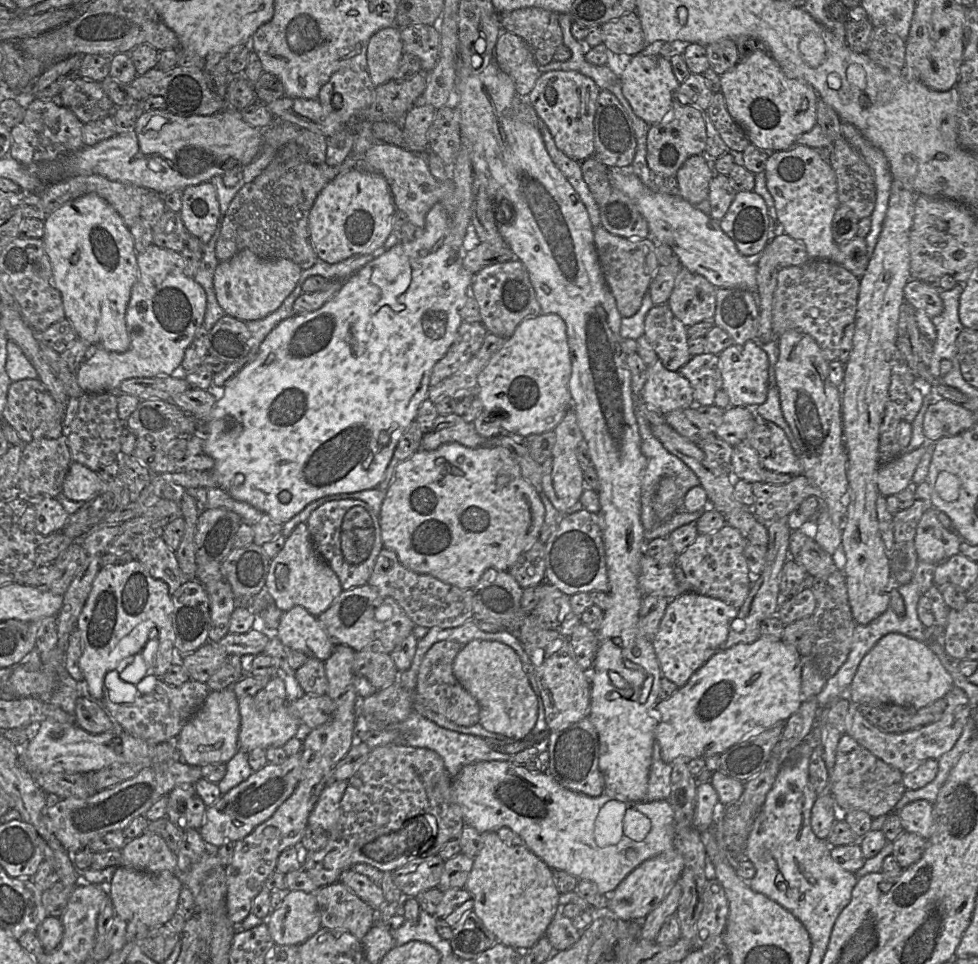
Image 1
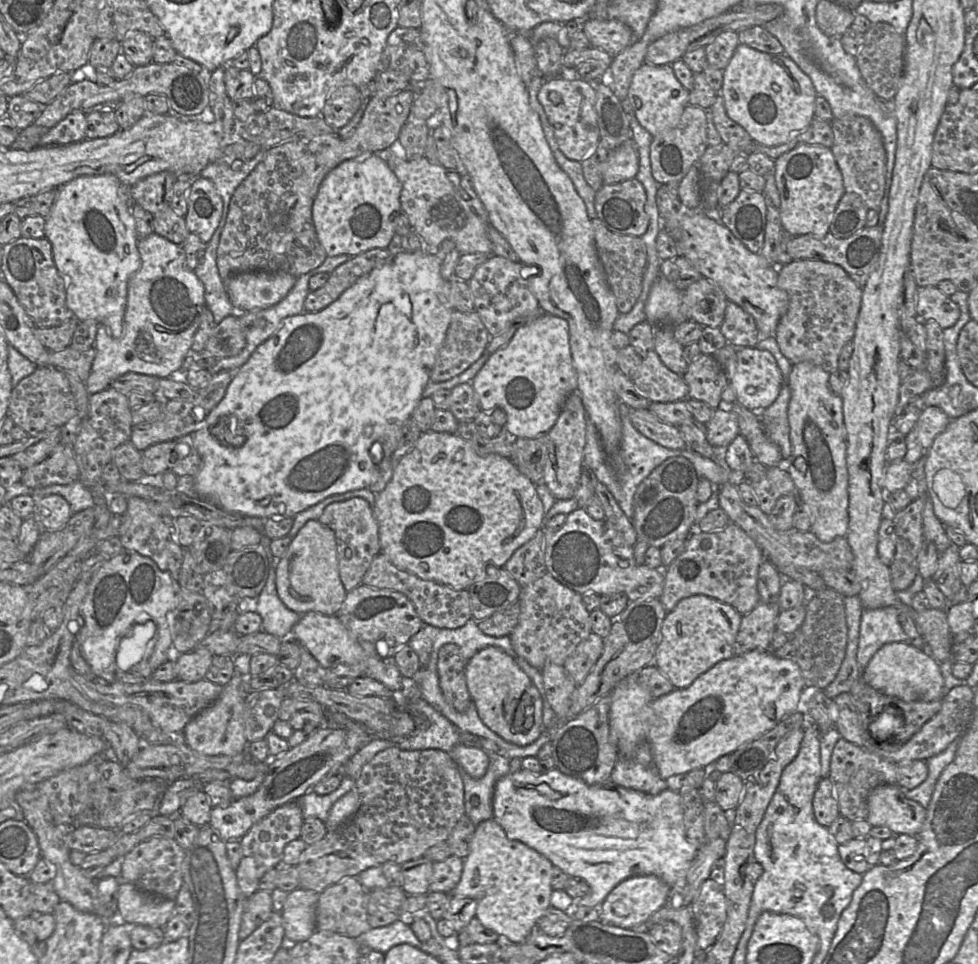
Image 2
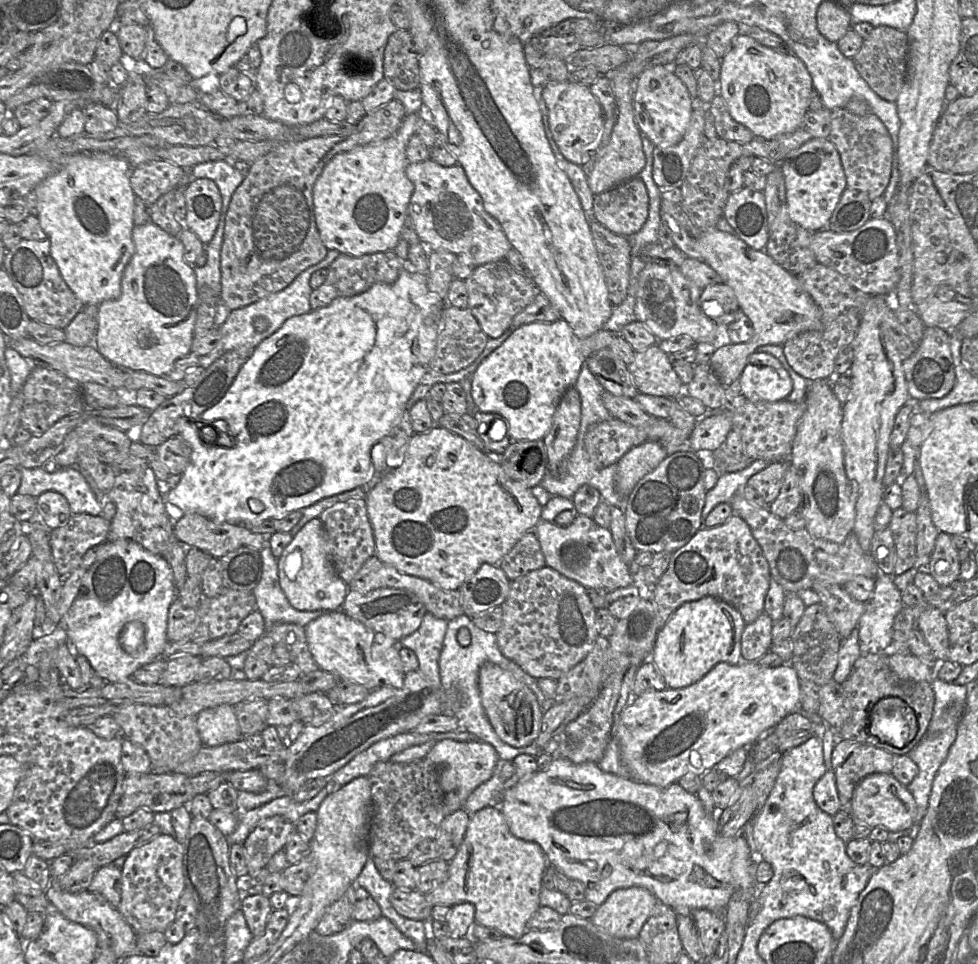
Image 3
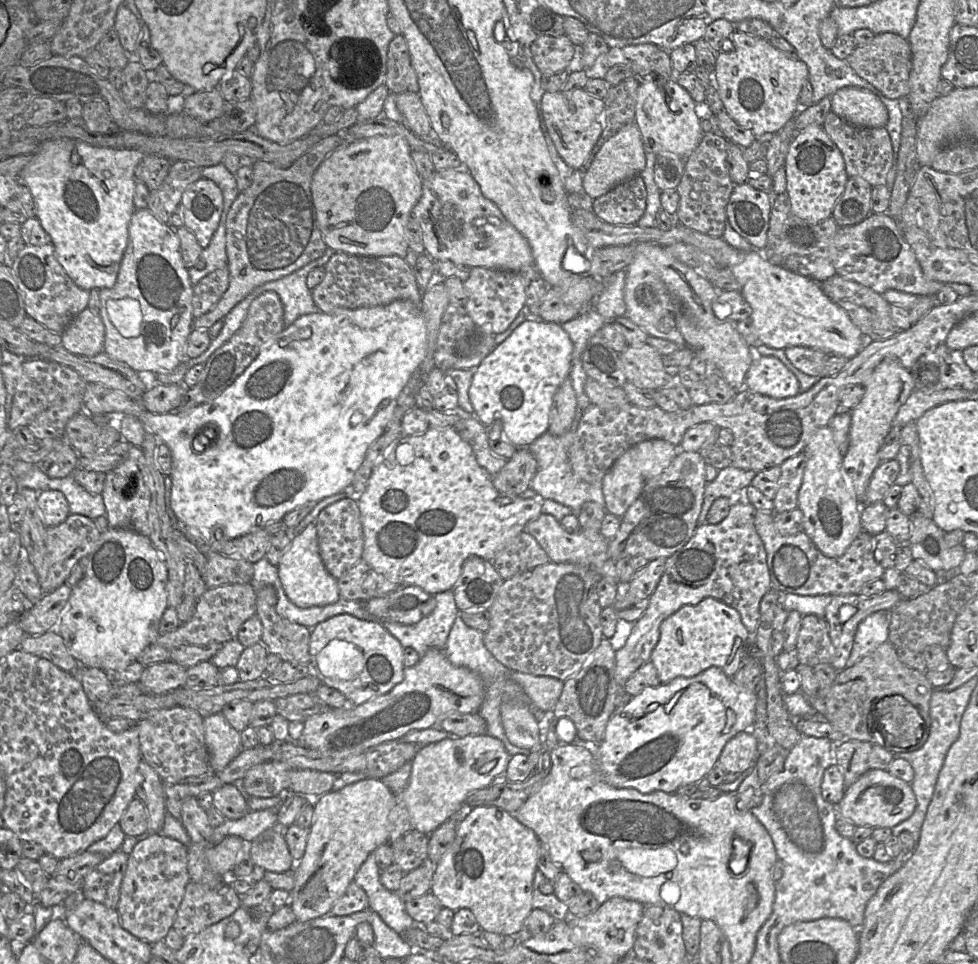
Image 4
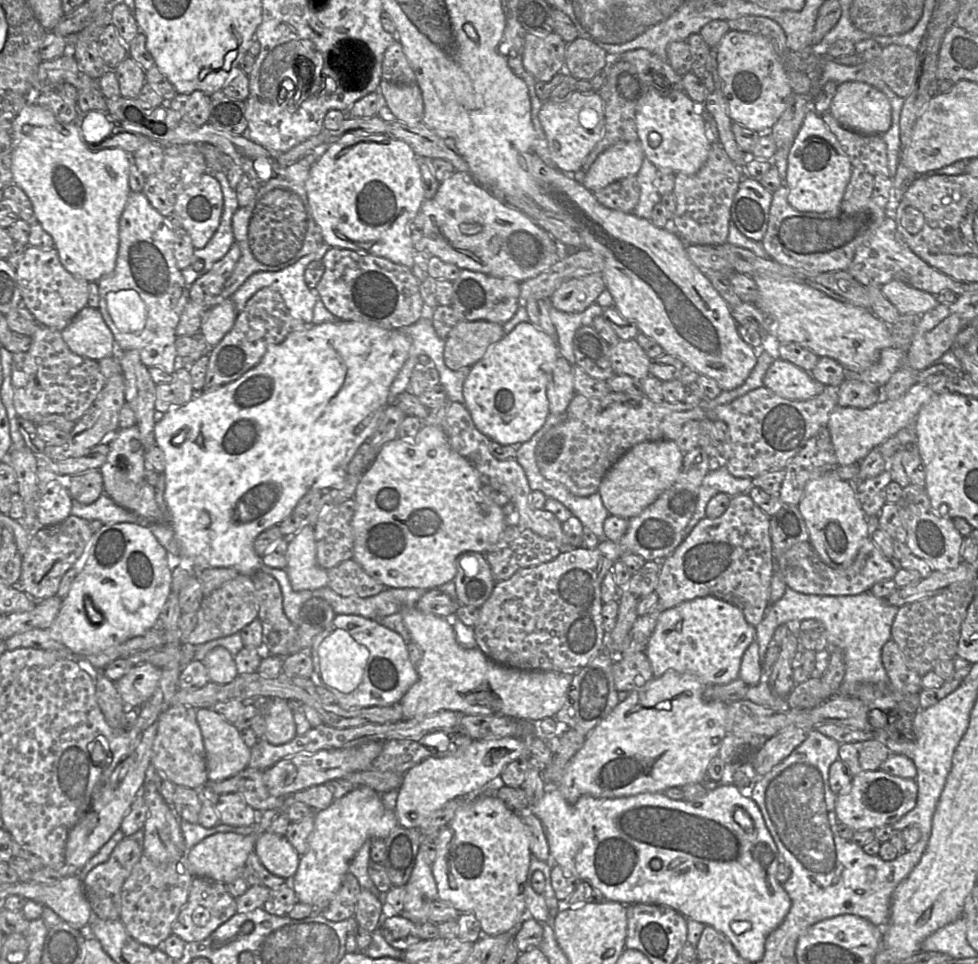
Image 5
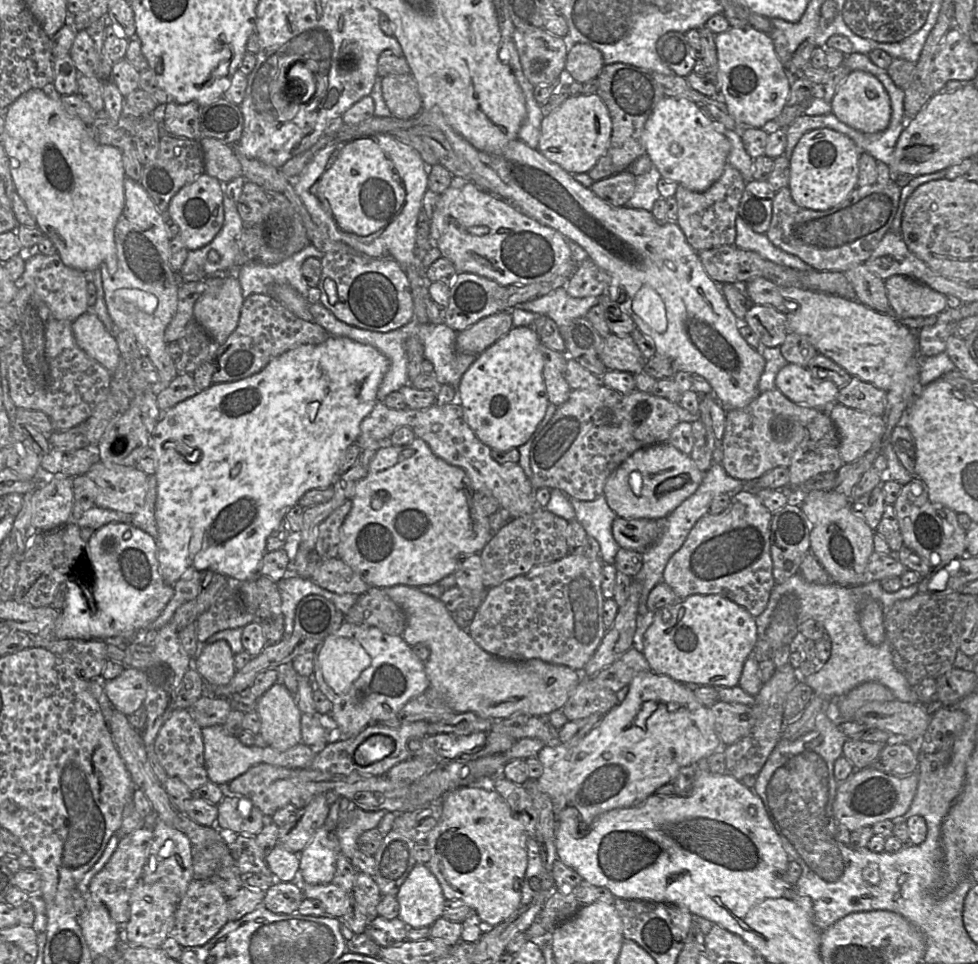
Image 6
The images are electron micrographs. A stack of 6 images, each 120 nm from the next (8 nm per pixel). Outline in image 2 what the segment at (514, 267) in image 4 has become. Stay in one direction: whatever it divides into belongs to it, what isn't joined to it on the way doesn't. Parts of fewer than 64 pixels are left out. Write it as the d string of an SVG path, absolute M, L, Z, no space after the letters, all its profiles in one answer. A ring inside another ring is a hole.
M390 147L376 154L385 160L401 183L400 205L412 230L422 239L425 251L435 254L439 245L445 240L452 240L461 254L483 253L492 254L492 243L488 237L490 221L488 213L473 189L469 175L459 175L453 170L446 169L439 163L431 163L426 157L405 158L400 151Z

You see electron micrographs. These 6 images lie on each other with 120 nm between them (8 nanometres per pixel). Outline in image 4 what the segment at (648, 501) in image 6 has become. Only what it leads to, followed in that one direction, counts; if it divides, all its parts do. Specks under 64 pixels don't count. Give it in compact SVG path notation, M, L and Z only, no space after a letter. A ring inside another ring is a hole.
M663 439L645 440L625 451L606 472L602 480L606 513L622 517L639 497L646 482L662 473L677 453L677 447Z

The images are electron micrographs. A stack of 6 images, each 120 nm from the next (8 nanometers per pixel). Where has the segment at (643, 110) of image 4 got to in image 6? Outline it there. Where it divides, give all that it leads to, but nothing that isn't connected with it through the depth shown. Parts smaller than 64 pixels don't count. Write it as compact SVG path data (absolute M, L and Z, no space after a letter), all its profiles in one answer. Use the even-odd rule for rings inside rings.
M663 97L644 126L646 154L662 178L693 192L705 192L723 174L731 144L692 101L682 97Z

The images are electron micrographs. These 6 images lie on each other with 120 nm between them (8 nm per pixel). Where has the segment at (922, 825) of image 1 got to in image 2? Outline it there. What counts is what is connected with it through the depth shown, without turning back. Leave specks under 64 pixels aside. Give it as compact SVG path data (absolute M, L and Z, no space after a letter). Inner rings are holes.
M880 785L868 796L867 821L872 827L885 826L894 835L918 836L927 809L908 799L898 785Z

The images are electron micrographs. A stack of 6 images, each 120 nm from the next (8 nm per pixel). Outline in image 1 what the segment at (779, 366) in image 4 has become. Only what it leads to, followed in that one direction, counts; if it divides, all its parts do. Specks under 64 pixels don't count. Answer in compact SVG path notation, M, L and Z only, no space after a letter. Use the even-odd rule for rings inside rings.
M753 340L743 344L732 344L718 354L722 376L722 388L727 392L729 406L747 406L755 408L765 402L768 391L767 353Z

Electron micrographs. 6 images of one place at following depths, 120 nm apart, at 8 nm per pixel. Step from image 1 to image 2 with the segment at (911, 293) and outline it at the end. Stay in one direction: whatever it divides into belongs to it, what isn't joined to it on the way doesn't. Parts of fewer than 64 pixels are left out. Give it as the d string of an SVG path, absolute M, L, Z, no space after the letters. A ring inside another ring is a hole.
M937 286L917 288L916 311L920 320L934 320L942 329L953 326L960 316L958 305Z

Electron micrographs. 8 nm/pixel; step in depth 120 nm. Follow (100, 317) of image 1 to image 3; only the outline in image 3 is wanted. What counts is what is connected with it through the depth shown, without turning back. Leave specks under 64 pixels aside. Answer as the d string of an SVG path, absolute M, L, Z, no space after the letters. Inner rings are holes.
M117 153L71 154L63 165L35 188L38 199L38 219L50 240L50 253L68 287L84 304L99 305L121 295L121 278L125 266L134 253L134 199L130 175L133 167Z

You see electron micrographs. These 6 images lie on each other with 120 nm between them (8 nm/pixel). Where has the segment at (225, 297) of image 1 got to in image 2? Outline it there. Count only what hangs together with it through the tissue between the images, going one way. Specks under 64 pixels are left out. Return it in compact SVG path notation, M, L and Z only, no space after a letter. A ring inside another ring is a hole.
M250 271L231 276L225 287L233 307L248 312L274 306L286 297L296 280L284 271Z

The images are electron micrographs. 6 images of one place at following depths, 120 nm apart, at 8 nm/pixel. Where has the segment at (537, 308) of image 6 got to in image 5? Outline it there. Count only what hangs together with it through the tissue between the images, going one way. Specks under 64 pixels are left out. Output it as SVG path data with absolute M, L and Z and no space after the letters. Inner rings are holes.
M548 301L548 311L557 330L559 354L573 366L576 364L573 349L575 332L582 326L592 325L595 317L603 315L603 308L595 302L583 312L566 313L557 310Z

